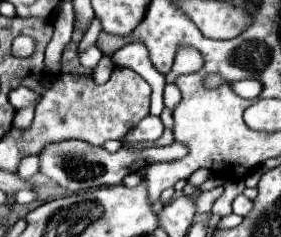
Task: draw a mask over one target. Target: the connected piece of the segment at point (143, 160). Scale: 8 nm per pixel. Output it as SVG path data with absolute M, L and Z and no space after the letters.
M59 141L53 145L45 145L39 153L39 173L45 177L53 179L57 185L61 185L67 191L81 191L81 189L95 189L103 185L119 185L125 175L137 173L139 169L145 169L153 163L165 163L165 161L177 161L185 157L189 149L181 145L179 141L167 145L167 147L145 147L145 149L131 149L131 147L121 147L115 153L105 151L103 147L93 147L85 141Z

